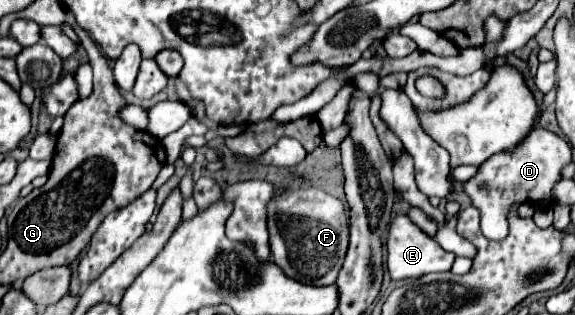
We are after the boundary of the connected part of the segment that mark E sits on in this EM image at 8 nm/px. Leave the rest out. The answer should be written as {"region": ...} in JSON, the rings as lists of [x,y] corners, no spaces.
{"region":[[[396,216],[392,220],[390,230],[388,230],[388,238],[386,238],[386,250],[388,250],[386,266],[388,266],[392,280],[420,278],[430,272],[446,272],[446,270],[450,270],[450,266],[456,258],[454,254],[442,250],[442,246],[434,238],[430,238],[420,228],[416,228],[416,224],[412,224],[412,220],[408,216]]]}

